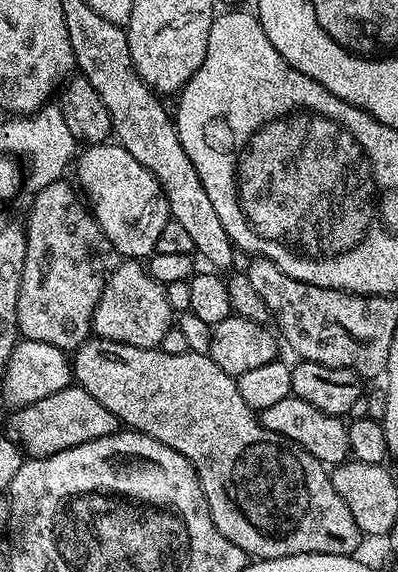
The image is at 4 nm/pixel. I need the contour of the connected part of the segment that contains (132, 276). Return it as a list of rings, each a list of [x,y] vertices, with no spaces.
[[[122,260],[119,263],[111,269],[96,304],[93,333],[120,344],[161,347],[164,336],[172,328],[172,311],[165,285],[156,281],[141,261]]]

